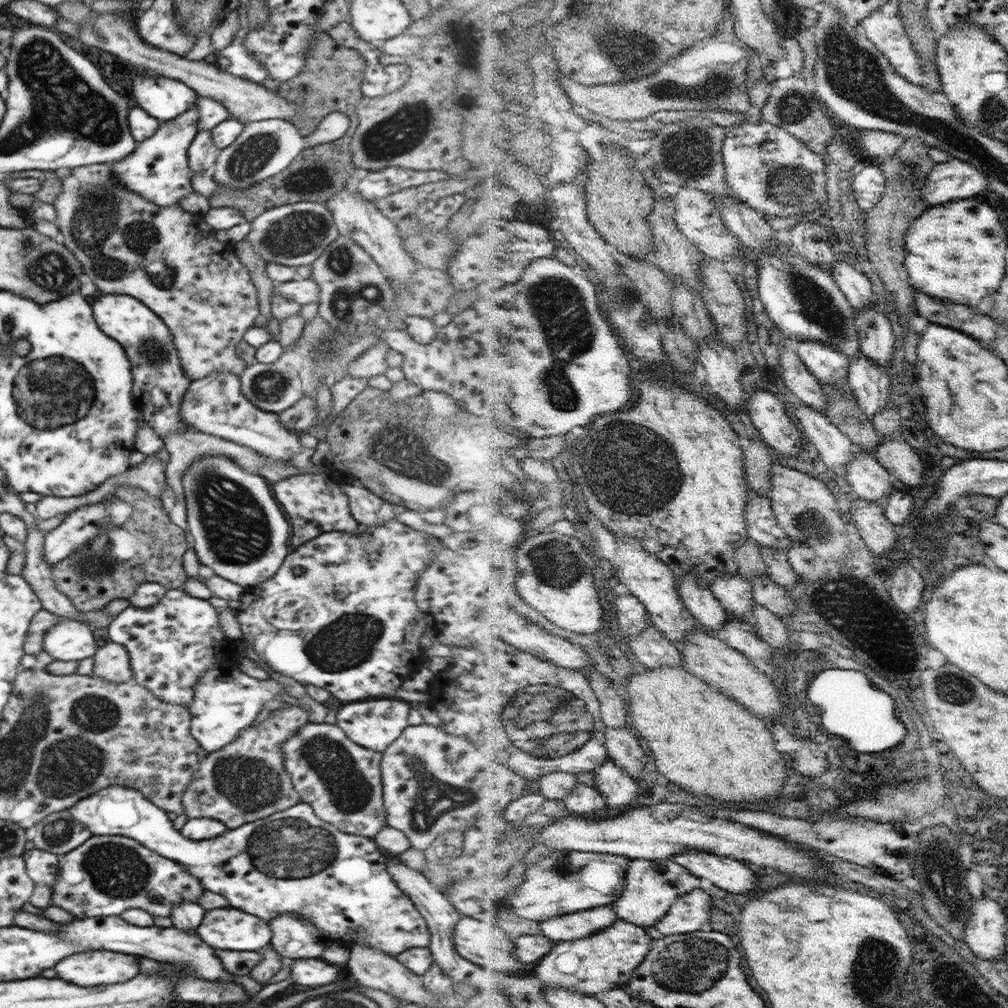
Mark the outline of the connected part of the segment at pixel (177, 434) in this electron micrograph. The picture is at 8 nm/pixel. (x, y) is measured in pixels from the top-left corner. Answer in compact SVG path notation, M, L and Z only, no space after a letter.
M176 429L166 433L162 436L163 444L170 453L170 460L166 468L166 482L172 487L174 494L176 495L176 502L185 502L184 487L182 487L182 474L184 470L188 470L196 460L204 458L204 456L228 456L238 461L240 467L244 470L255 471L265 464L265 457L256 453L249 447L242 447L230 440L223 440L219 436L212 436L211 434L204 434L198 431L182 431L182 429Z

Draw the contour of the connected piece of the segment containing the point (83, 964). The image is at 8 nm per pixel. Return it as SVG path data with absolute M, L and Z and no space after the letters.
M106 950L78 952L62 958L54 970L60 980L76 986L106 986L132 980L140 972L134 958Z

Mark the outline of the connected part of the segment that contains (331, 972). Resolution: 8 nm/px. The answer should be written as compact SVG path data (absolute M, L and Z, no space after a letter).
M321 958L292 959L294 964L290 966L290 976L294 982L302 986L328 986L340 978L340 968L323 961Z

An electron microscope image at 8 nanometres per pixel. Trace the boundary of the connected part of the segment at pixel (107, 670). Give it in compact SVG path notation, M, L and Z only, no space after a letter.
M108 642L92 658L93 675L102 681L121 684L133 679L128 652L121 644Z

